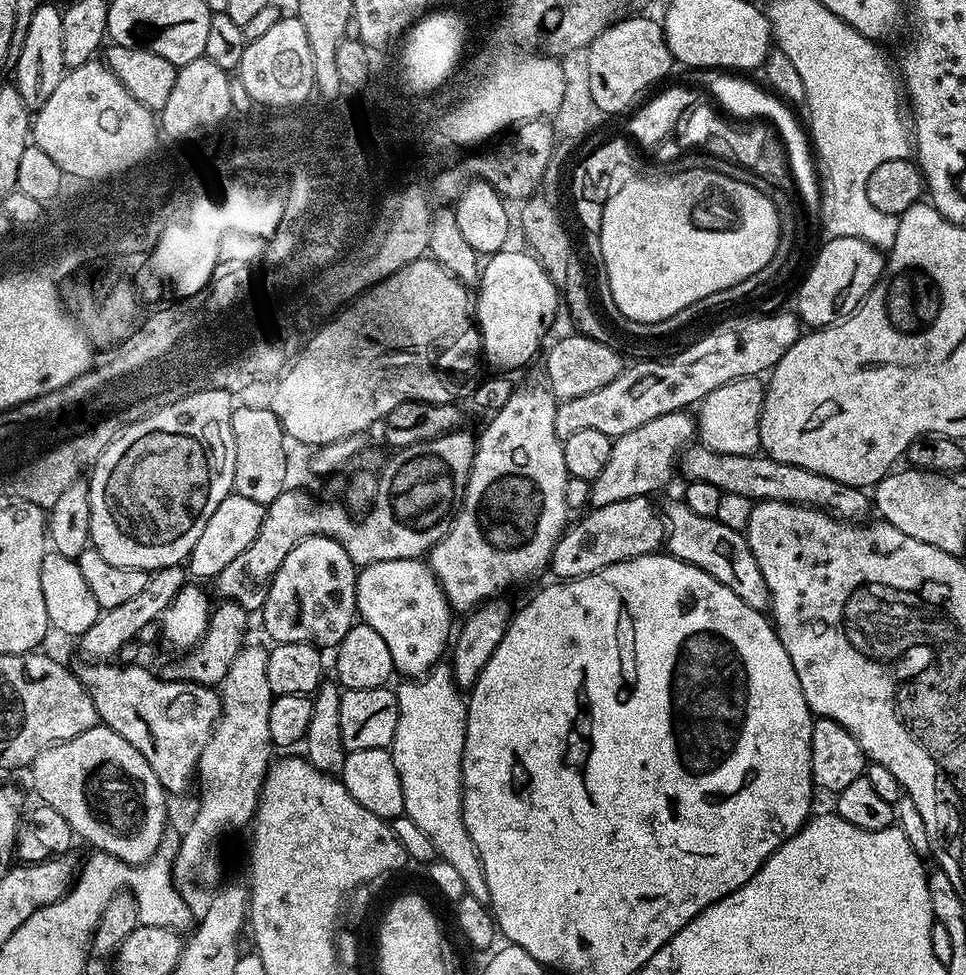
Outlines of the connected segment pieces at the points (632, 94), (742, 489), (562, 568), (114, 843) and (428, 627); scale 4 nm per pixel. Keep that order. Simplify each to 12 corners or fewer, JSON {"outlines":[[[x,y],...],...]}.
{"outlines":[[[632,14],[586,49],[590,94],[627,113],[674,68],[663,27]],[[696,442],[678,468],[753,502],[817,507],[846,522],[872,504],[861,489],[763,454]],[[648,496],[585,511],[554,546],[577,580],[655,553],[666,524]],[[97,726],[30,765],[97,853],[143,866],[170,797],[150,762]],[[423,559],[363,565],[356,610],[393,669],[441,663],[454,613]]]}

